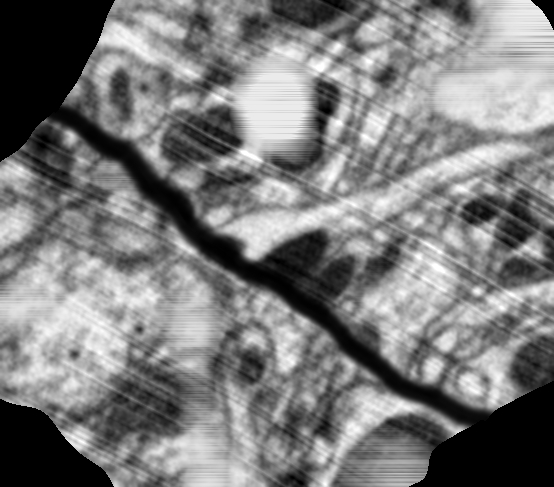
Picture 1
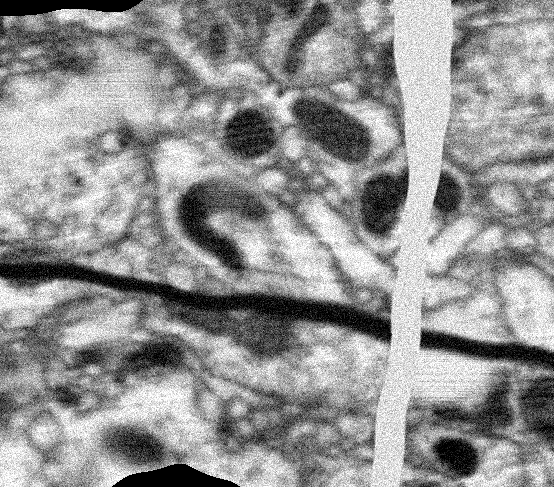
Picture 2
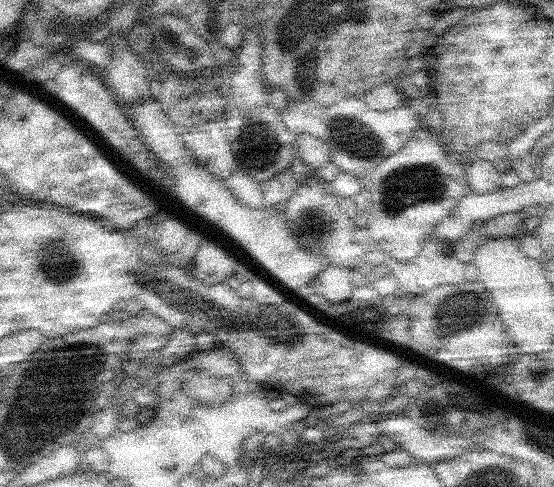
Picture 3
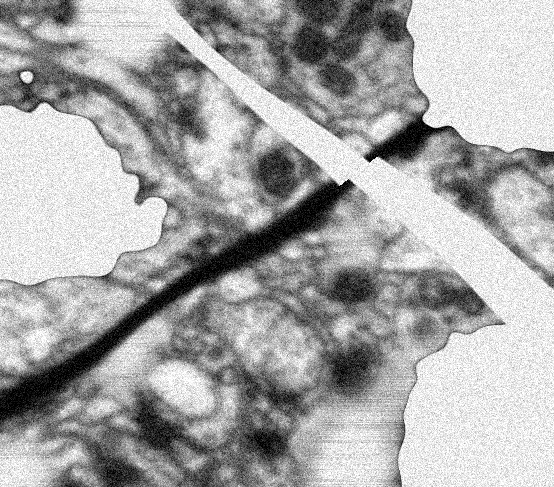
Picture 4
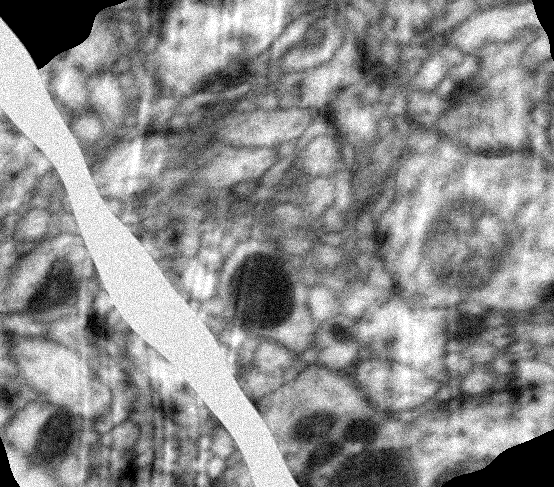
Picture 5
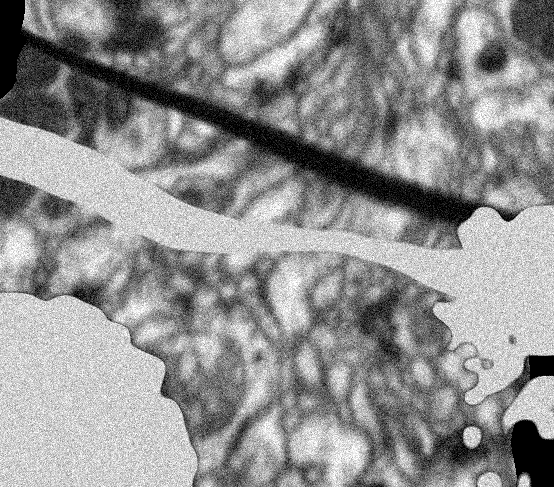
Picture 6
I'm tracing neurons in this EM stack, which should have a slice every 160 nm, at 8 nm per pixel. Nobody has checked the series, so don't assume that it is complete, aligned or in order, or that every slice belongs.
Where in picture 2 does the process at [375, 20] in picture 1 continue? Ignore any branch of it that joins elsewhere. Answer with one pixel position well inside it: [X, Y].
[505, 196]

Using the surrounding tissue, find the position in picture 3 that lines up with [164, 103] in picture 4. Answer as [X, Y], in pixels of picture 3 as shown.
[152, 95]

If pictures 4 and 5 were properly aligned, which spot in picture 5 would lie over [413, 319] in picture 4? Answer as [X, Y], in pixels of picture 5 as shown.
[82, 263]

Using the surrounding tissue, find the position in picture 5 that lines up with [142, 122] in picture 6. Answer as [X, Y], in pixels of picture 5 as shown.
[292, 410]

